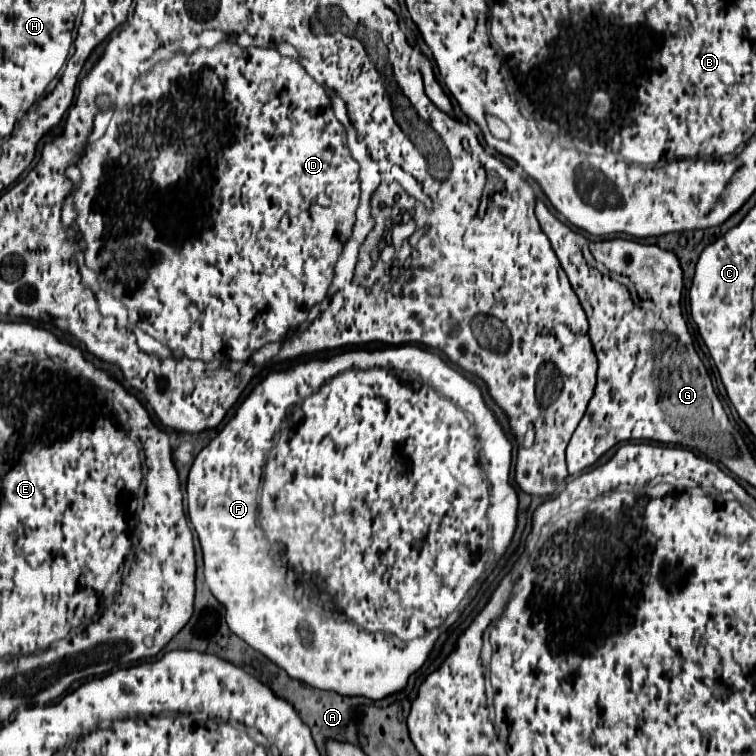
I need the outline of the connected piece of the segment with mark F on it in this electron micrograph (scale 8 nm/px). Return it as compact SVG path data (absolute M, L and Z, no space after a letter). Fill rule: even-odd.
M408 343L408 345L400 345L400 347L378 349L378 351L354 349L354 351L346 351L346 353L340 353L340 355L332 355L332 357L328 357L328 359L310 359L310 361L294 363L294 365L290 365L290 367L286 367L286 369L272 369L272 373L266 375L264 381L258 383L258 385L254 387L254 391L250 391L250 395L240 403L240 407L236 409L234 417L226 423L226 427L224 427L224 429L222 429L222 431L220 431L220 433L200 451L200 453L198 453L198 457L194 459L192 469L190 469L188 487L186 487L188 501L190 501L188 515L190 515L190 521L192 521L194 529L196 529L196 533L198 533L200 547L202 547L202 553L204 553L204 577L206 577L206 585L210 587L212 595L224 605L224 609L226 609L226 623L228 623L230 631L232 631L236 637L240 637L242 641L246 641L252 649L256 649L256 651L260 651L264 657L268 657L272 663L276 663L278 667L282 667L292 679L298 679L298 681L302 681L302 683L308 683L308 685L312 685L312 687L318 687L318 689L324 689L324 691L334 691L334 693L344 695L344 697L368 697L368 699L372 699L372 701L380 701L380 699L384 699L384 697L388 697L388 695L394 695L394 693L400 693L400 691L406 689L408 677L410 677L414 671L418 671L418 669L426 663L426 659L428 659L432 647L434 647L436 640L441 634L441 631L436 627L440 627L440 625L446 621L448 615L452 616L453 621L459 619L463 608L470 603L478 592L479 588L477 588L476 579L484 573L486 563L487 569L490 568L491 570L494 570L498 560L507 550L506 547L510 545L510 541L512 541L512 537L514 537L514 531L516 531L516 525L518 525L518 493L516 493L514 485L510 483L510 465L512 465L512 441L508 439L506 431L504 431L502 425L498 423L498 419L496 419L496 415L492 413L492 409L488 409L488 405L486 405L486 401L484 401L484 395L482 395L482 389L480 389L472 379L468 379L466 375L462 375L458 369L454 369L450 363L446 363L438 353L432 353L432 351L428 351L428 349L422 349L422 347L416 347L416 345L410 345ZM462 409L468 409L468 417L472 417L472 421L476 421L476 427L470 423L470 419L466 417L466 413L464 413ZM488 481L492 481L492 509L488 509L488 507L490 507L490 483L488 483ZM488 517L490 517L490 521L492 521L492 545L490 545L490 547L488 547L488 539L490 539ZM270 555L272 555L272 561L278 563L278 571L282 571L282 581L264 581L264 565L270 565Z

